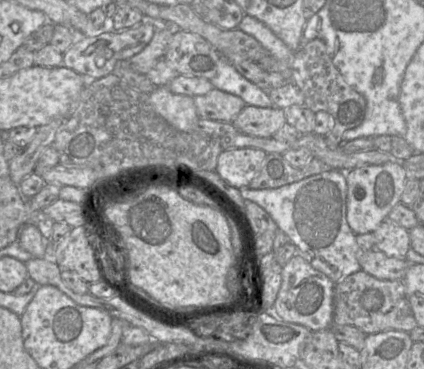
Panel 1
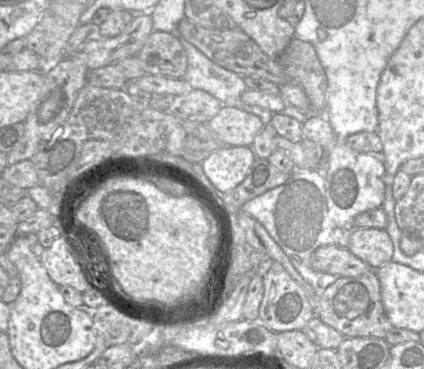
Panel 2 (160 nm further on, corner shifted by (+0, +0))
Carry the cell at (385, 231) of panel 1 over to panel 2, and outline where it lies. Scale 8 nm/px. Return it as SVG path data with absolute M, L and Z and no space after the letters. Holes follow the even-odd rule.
M353 229L347 249L377 269L392 261L393 243L385 229Z

